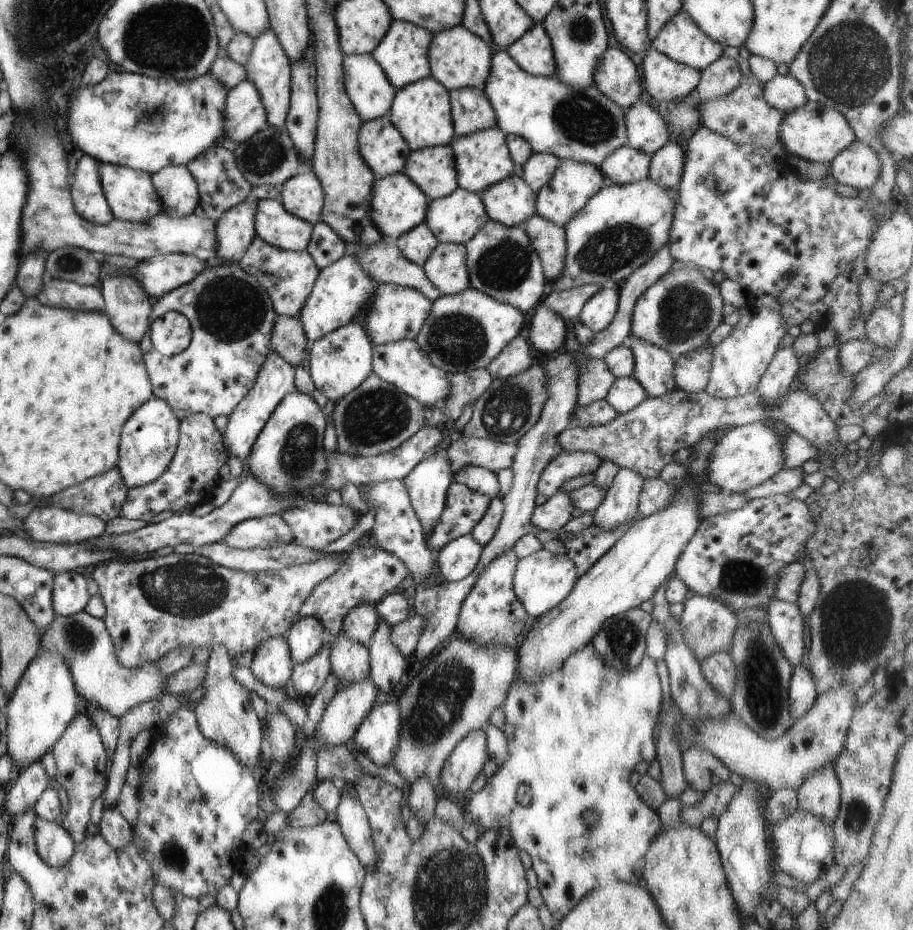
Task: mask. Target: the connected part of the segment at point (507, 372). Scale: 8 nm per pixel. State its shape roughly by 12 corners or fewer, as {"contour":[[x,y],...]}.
{"contour":[[518,333],[484,368],[497,379],[531,366],[528,340]]}

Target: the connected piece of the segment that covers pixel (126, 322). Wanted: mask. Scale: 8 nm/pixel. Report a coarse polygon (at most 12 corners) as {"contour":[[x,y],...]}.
{"contour":[[133,276],[98,284],[111,326],[139,344],[153,301]]}

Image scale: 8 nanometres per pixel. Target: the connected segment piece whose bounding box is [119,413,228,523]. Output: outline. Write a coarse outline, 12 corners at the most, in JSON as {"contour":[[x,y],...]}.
{"contour":[[203,413],[179,421],[171,462],[128,489],[120,516],[149,523],[163,510],[210,501],[227,459]]}

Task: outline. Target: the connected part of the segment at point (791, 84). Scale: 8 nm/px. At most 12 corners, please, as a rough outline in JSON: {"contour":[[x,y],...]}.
{"contour":[[775,73],[762,88],[765,102],[788,113],[806,101],[791,75]]}

